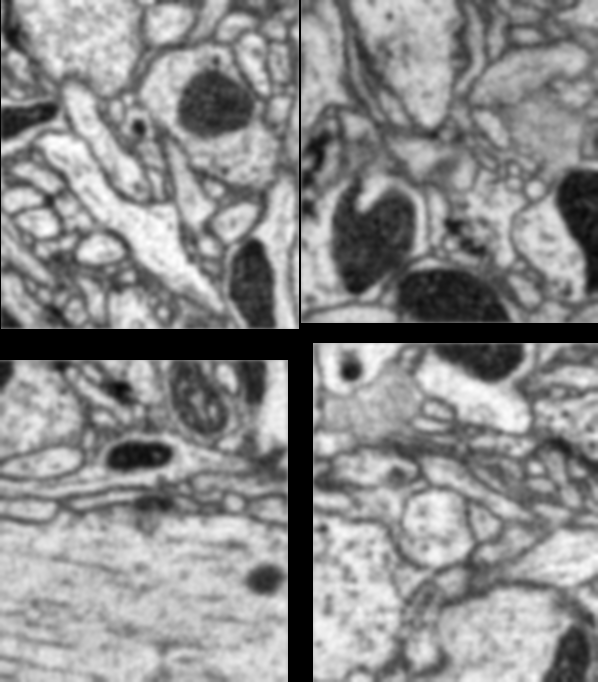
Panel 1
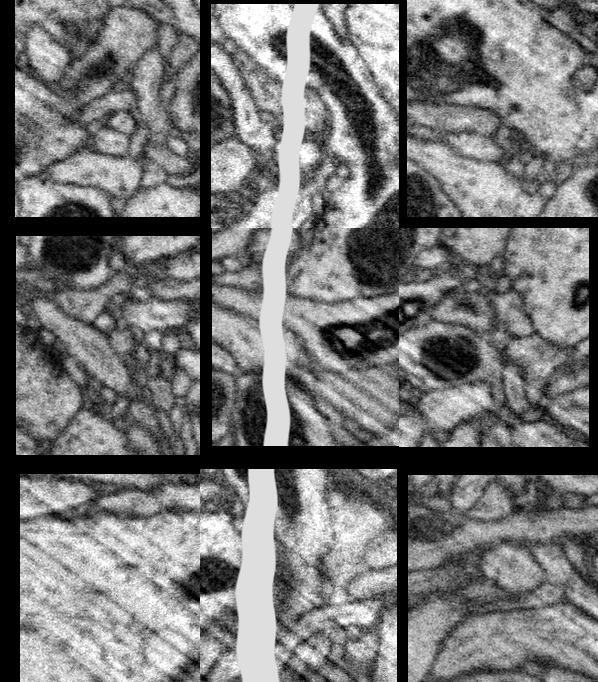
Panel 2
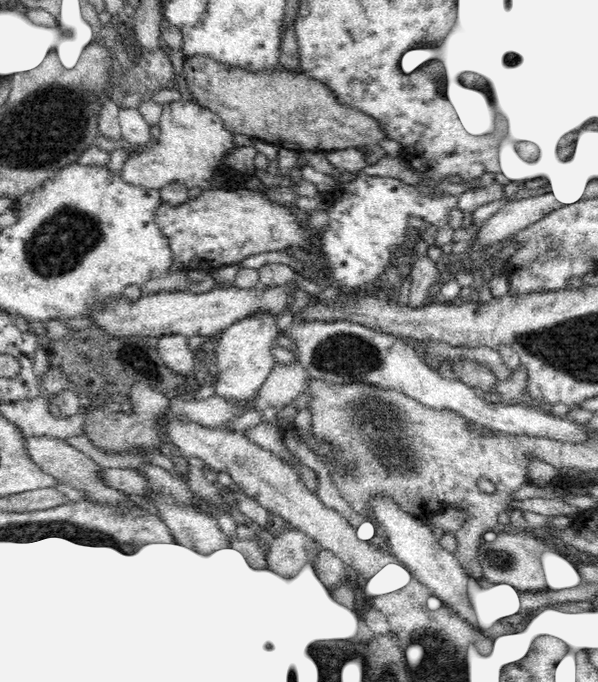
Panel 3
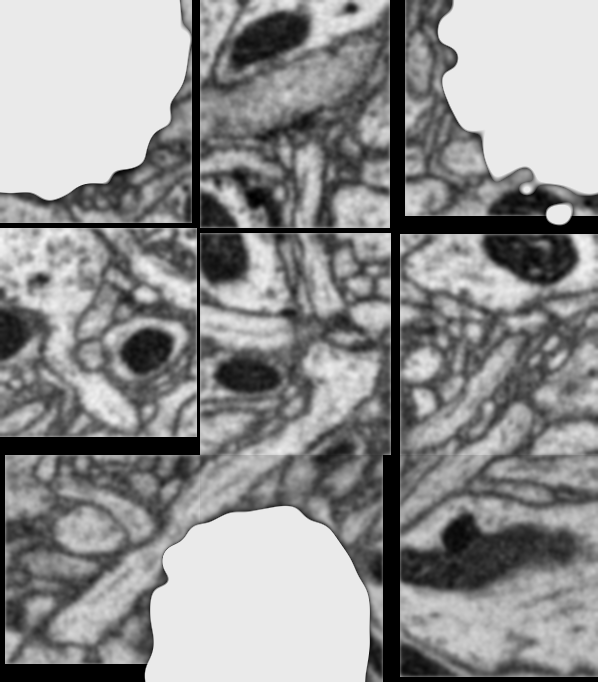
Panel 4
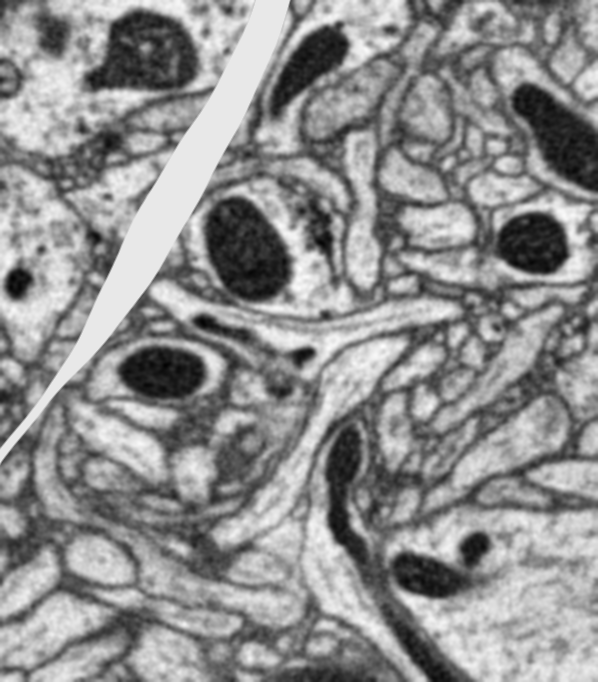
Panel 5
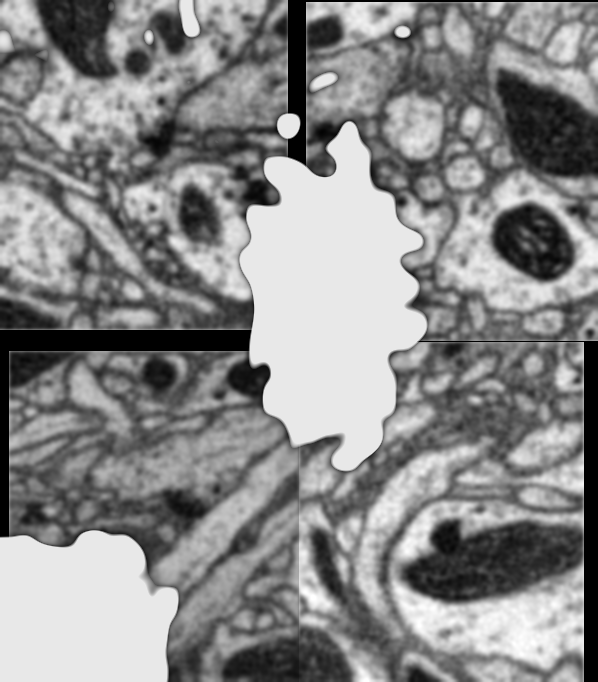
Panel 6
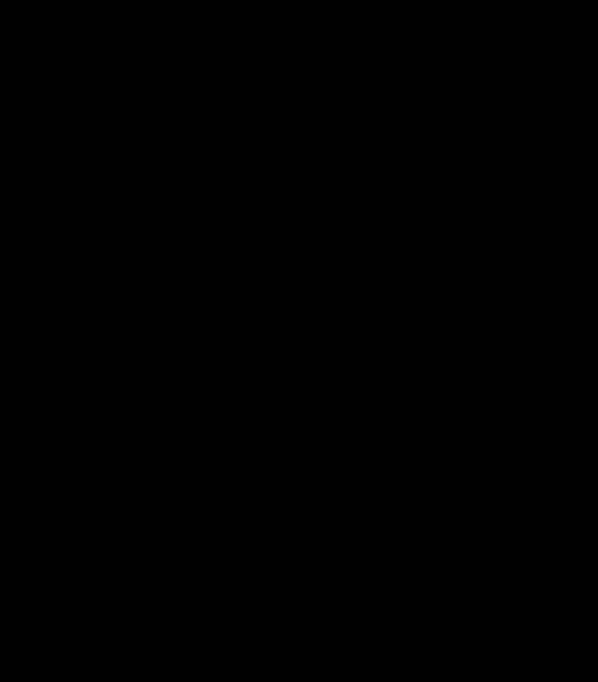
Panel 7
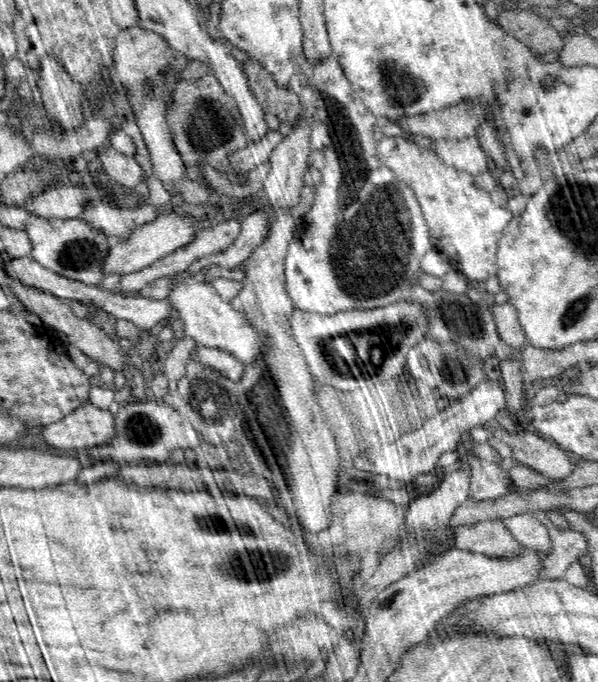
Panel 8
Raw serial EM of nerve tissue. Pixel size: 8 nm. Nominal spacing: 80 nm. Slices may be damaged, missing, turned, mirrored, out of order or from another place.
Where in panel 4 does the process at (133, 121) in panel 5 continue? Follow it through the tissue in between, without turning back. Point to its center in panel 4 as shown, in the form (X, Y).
(270, 104)

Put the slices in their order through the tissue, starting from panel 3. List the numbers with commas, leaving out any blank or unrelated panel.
3, 6, 4, 5, 2, 8, 1

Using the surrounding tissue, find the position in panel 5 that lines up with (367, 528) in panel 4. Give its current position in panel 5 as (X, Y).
(403, 537)

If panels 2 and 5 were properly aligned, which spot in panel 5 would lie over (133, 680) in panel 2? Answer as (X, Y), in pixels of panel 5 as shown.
(480, 677)

